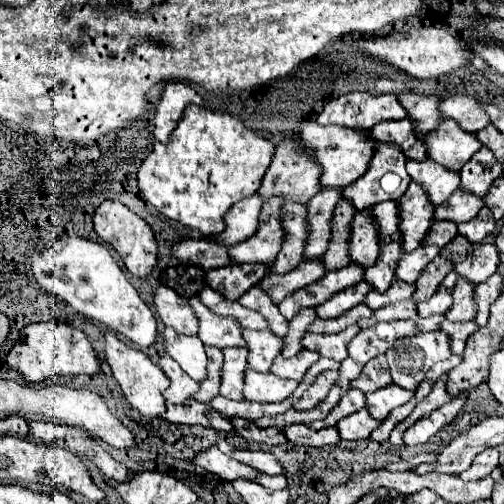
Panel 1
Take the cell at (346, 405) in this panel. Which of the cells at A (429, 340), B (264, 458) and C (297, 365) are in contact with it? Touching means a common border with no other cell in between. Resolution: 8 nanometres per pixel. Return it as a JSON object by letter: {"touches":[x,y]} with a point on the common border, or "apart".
{"A":"apart","B":"apart","C":"apart"}

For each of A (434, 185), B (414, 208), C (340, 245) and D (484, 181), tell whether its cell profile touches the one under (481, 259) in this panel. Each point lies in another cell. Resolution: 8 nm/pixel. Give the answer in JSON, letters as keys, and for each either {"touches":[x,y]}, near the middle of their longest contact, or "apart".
{"A":"apart","B":"apart","C":"apart","D":"apart"}

